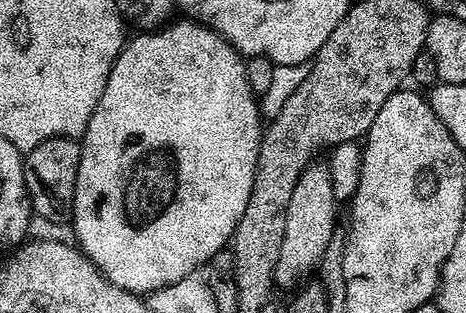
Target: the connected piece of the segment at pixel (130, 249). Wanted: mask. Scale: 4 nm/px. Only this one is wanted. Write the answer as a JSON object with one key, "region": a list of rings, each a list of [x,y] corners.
{"region":[[[183,18],[180,24],[174,24],[154,32],[135,34],[132,40],[130,37],[124,43],[105,82],[105,94],[101,94],[101,102],[97,102],[93,118],[89,118],[89,126],[81,137],[79,149],[73,217],[75,240],[106,280],[113,282],[113,286],[121,290],[136,294],[158,292],[165,286],[173,286],[173,282],[181,282],[181,278],[198,273],[213,258],[213,254],[224,251],[230,245],[231,237],[237,230],[237,222],[241,222],[241,214],[245,214],[245,206],[249,206],[249,194],[253,190],[259,157],[261,108],[257,96],[251,93],[247,68],[243,65],[244,57],[228,40],[224,40],[205,24],[190,18]]]}

